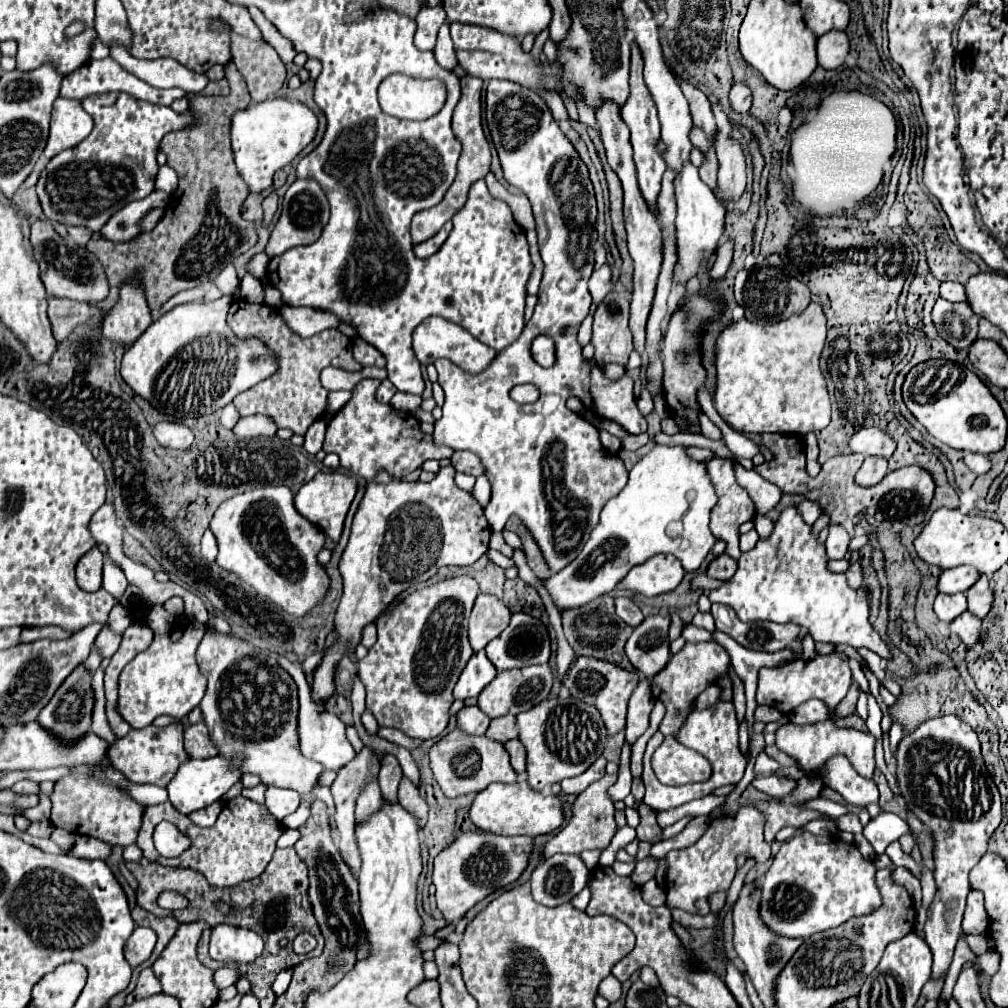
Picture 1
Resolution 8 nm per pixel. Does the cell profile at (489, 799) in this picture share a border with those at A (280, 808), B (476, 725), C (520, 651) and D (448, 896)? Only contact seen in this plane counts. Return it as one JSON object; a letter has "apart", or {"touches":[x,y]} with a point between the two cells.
{"A":"apart","B":"apart","C":"apart","D":{"touches":[504,835]}}

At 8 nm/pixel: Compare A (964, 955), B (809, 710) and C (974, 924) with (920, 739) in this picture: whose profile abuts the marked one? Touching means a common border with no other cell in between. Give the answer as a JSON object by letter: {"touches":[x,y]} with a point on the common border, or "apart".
{"A":{"touches":[952,956]},"B":"apart","C":{"touches":[963,911]}}

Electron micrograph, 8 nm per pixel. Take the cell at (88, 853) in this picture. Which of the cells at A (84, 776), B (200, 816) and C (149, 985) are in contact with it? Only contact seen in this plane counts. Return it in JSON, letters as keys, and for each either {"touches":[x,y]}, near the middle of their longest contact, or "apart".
{"A":{"touches":[95,837]},"B":"apart","C":"apart"}

